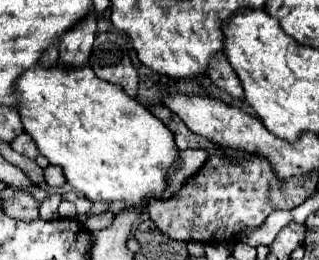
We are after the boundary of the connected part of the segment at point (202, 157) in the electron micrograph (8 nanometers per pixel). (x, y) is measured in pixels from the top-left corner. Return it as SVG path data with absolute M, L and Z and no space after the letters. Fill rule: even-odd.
M184 149L180 151L180 161L176 161L176 165L172 165L172 173L168 173L168 189L164 193L160 193L160 197L152 197L152 199L168 199L174 197L180 187L192 179L198 169L204 167L208 159L208 151L206 149Z

